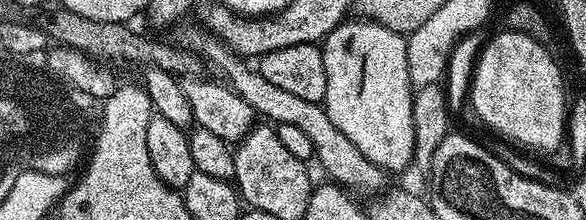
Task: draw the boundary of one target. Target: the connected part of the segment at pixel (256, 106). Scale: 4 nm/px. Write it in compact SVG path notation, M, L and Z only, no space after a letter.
M200 25L197 26L189 26L186 30L179 31L177 39L175 39L176 45L182 50L193 51L198 58L204 60L208 65L210 62L222 74L220 77L228 86L239 96L243 96L243 100L247 100L247 104L251 104L254 115L261 117L262 114L265 117L262 119L273 124L278 122L295 124L295 128L302 129L311 139L315 162L318 162L325 169L325 174L329 177L326 179L355 192L362 190L365 194L373 194L369 196L380 195L386 189L386 171L380 170L375 164L371 164L371 160L367 160L367 156L363 156L363 152L359 152L359 148L355 148L355 144L351 144L351 140L347 140L347 136L343 136L343 132L339 132L339 128L335 128L335 124L331 124L331 116L327 116L322 103L302 100L299 96L294 96L293 93L287 92L275 84L270 84L261 75L260 69L253 67L252 70L249 67L252 65L240 54L236 54L228 46L223 45L220 38L206 32Z

